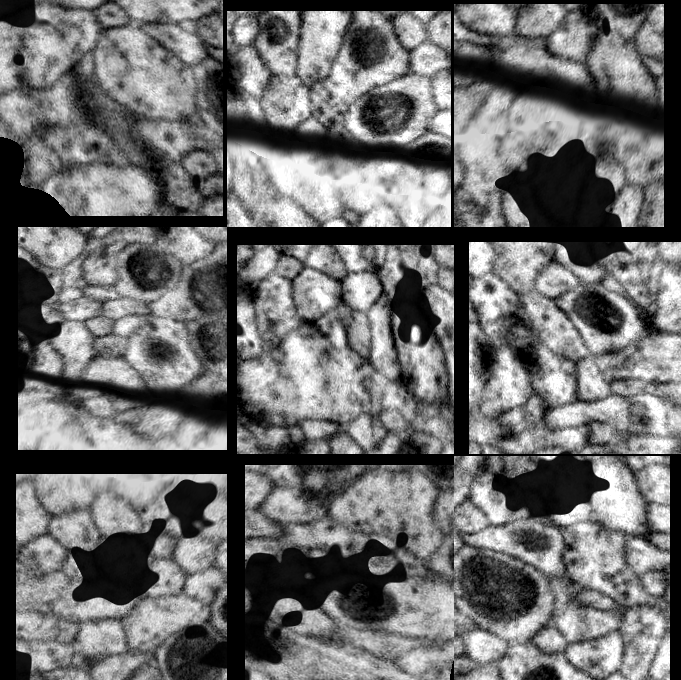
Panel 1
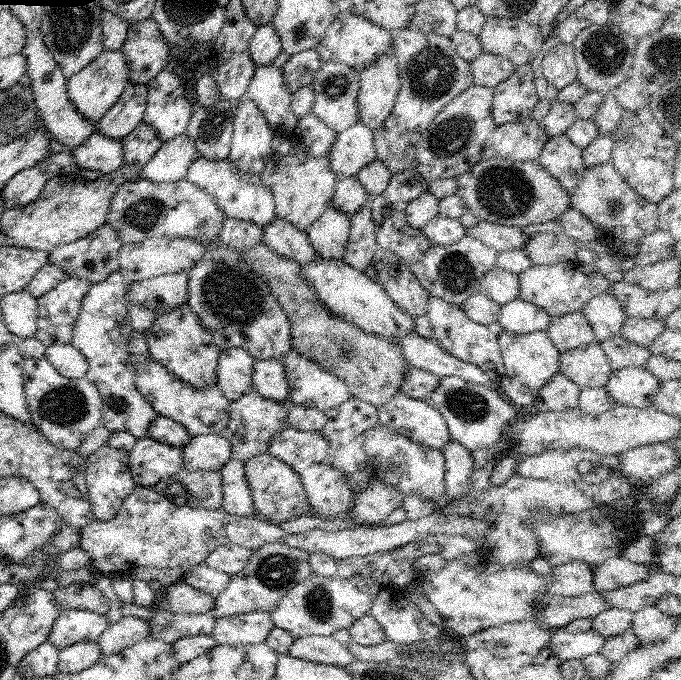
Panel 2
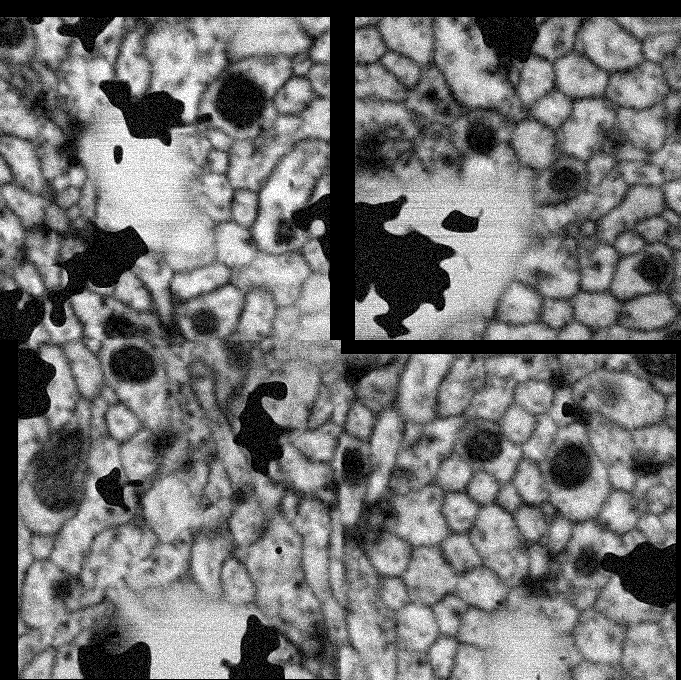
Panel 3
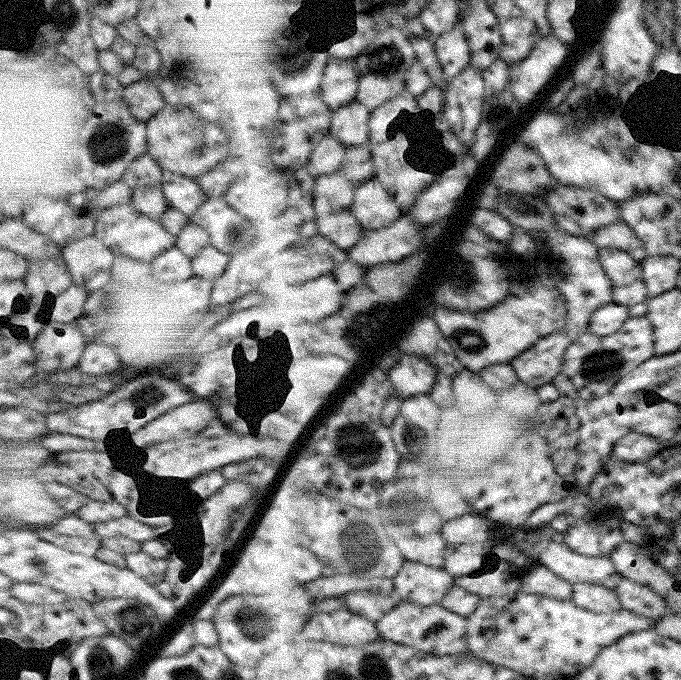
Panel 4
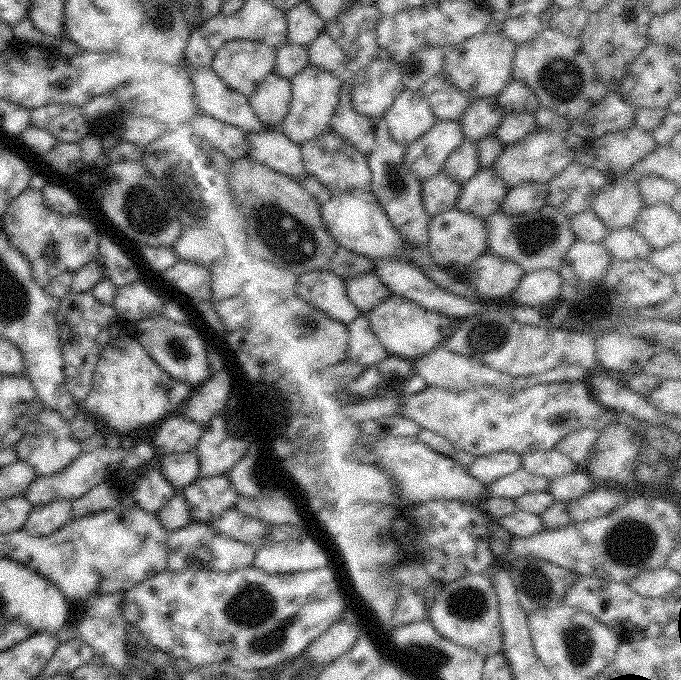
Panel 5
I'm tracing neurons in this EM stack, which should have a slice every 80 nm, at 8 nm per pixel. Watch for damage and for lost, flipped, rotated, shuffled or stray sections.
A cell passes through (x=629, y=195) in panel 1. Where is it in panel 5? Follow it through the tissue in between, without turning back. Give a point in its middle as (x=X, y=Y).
(x=227, y=281)

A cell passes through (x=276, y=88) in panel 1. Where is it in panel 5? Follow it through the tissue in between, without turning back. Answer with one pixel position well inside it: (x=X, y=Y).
(x=303, y=27)

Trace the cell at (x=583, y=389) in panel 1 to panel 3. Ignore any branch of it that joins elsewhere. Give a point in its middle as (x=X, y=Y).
(x=318, y=444)

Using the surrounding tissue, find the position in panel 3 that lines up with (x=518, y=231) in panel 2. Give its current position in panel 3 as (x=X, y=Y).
(x=538, y=488)

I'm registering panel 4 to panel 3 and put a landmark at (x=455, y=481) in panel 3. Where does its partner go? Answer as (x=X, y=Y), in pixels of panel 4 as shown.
(x=207, y=268)

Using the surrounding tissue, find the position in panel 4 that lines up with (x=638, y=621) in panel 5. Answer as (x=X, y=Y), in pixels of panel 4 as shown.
(x=46, y=631)

